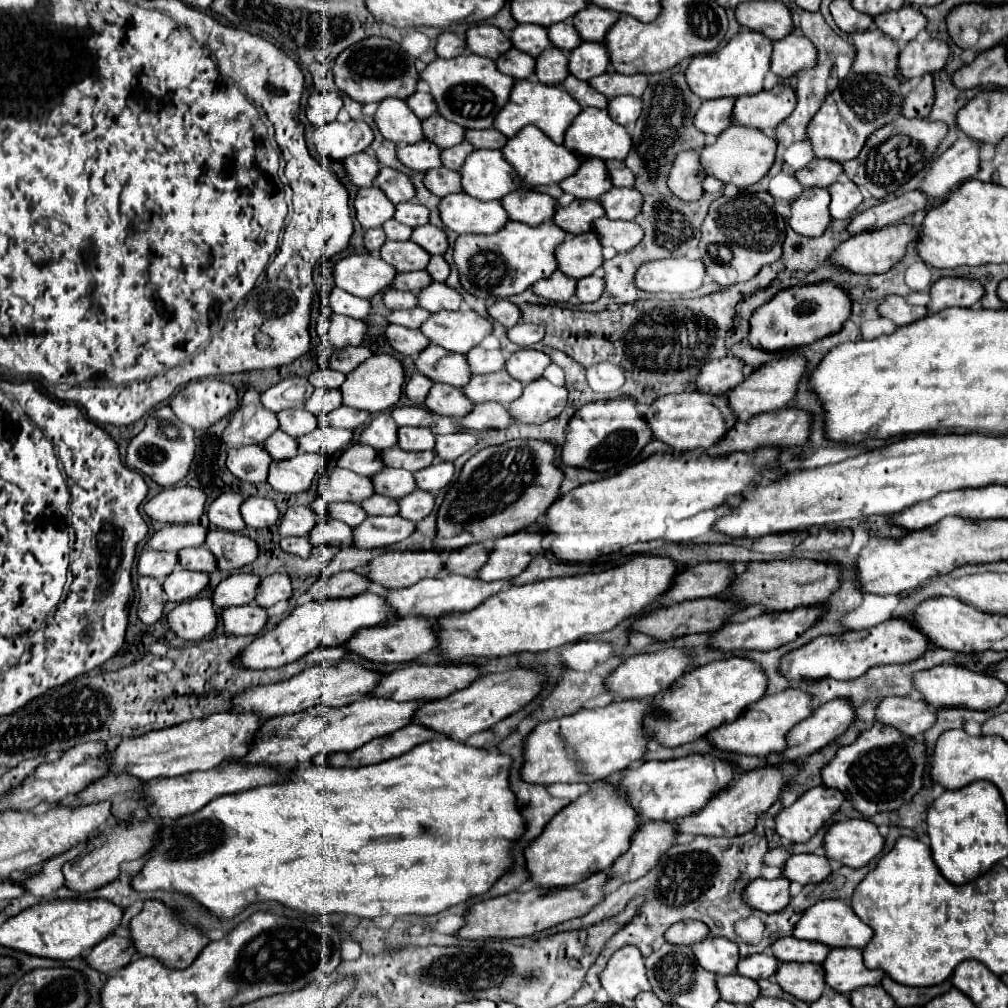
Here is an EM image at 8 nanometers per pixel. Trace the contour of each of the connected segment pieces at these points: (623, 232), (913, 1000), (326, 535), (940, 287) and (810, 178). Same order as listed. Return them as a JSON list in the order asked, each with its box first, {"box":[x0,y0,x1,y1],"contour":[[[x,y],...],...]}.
[{"box":[594,217,642,253],"contour":[[[608,217],[594,221],[594,233],[604,247],[614,247],[618,253],[634,249],[642,239],[642,227],[634,221],[610,221]]]},{"box":[880,975,952,1007],"contour":[[[886,975],[882,977],[880,985],[882,985],[882,989],[886,989],[886,993],[888,993],[892,999],[896,999],[896,1001],[894,1001],[896,1007],[916,1007],[916,1005],[922,1007],[924,1003],[928,1003],[930,999],[942,995],[944,991],[948,991],[948,989],[952,987],[952,983],[946,981],[946,983],[938,985],[938,987],[914,989],[914,987],[906,987],[906,985],[894,983],[894,981],[890,981]]]},{"box":[308,519,352,547],"contour":[[[320,519],[314,529],[308,533],[308,541],[314,547],[320,545],[332,545],[332,547],[342,547],[342,545],[350,545],[352,543],[352,527],[348,527],[342,521],[334,521],[334,519]]]},{"box":[926,277,984,313],"contour":[[[942,277],[930,287],[930,303],[926,305],[928,313],[938,313],[948,307],[972,307],[984,295],[984,289],[978,281],[962,277]]]},{"box":[796,159,842,187],"contour":[[[812,159],[808,163],[808,169],[796,171],[796,181],[802,187],[830,187],[838,175],[842,173],[842,165],[830,159]]]}]

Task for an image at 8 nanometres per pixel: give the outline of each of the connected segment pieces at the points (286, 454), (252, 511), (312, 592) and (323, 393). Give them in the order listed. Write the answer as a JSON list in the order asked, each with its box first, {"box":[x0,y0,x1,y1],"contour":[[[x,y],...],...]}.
[{"box":[262,429,298,461],"contour":[[[280,429],[274,431],[274,435],[270,435],[270,439],[266,439],[266,443],[262,443],[262,447],[272,455],[274,461],[290,459],[290,457],[298,455],[298,443],[296,443],[296,439],[292,439],[290,435],[286,435]]]},{"box":[240,497,280,529],"contour":[[[248,497],[242,507],[240,507],[240,515],[246,523],[246,527],[252,527],[252,529],[262,529],[262,527],[272,527],[280,513],[278,509],[274,507],[274,501],[268,499],[268,497]]]},{"box":[308,571,370,601],"contour":[[[342,571],[328,579],[318,579],[310,589],[308,595],[316,601],[328,601],[328,599],[342,599],[342,597],[356,597],[364,593],[364,589],[370,585],[370,581],[356,571]]]},{"box":[306,389,342,415],"contour":[[[316,389],[312,397],[306,401],[306,409],[314,415],[324,415],[342,405],[340,389]]]}]

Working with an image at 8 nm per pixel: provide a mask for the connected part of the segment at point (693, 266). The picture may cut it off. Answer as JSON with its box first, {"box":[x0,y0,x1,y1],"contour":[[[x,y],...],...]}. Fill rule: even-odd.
{"box":[634,257,706,295],"contour":[[[670,257],[644,263],[634,275],[634,285],[646,293],[666,291],[684,295],[696,291],[702,285],[704,277],[706,269],[700,259],[690,261],[686,257]]]}

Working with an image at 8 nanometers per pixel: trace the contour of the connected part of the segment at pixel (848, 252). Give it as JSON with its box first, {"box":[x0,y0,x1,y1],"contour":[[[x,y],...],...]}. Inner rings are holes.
{"box":[828,225,916,275],"contour":[[[890,225],[886,229],[864,231],[864,233],[850,237],[842,245],[838,245],[836,251],[828,257],[828,261],[836,267],[850,271],[850,273],[860,273],[860,275],[886,273],[894,263],[898,263],[904,257],[906,245],[914,239],[916,239],[916,229],[912,225]]]}

